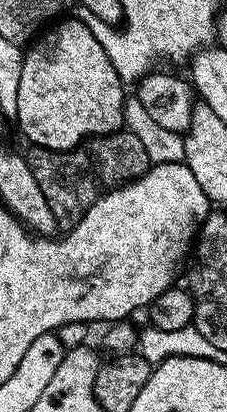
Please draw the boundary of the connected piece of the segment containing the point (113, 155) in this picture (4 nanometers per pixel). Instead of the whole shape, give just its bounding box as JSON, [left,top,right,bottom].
[25,129,152,229]

